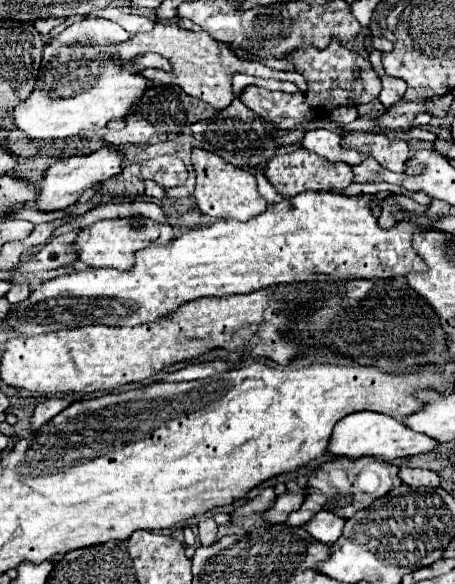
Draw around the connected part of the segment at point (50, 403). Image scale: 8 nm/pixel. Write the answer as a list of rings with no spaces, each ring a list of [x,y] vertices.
[[[47,398],[47,400],[39,402],[35,406],[35,410],[33,410],[31,420],[29,420],[31,430],[37,430],[45,422],[49,422],[53,416],[57,416],[59,412],[63,412],[69,404],[73,404],[73,400],[69,400],[69,398]]]

